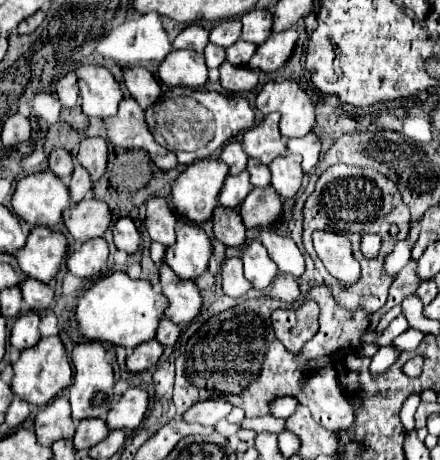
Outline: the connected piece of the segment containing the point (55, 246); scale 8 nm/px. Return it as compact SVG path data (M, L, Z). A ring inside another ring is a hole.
M36 226L26 238L26 246L16 252L20 270L26 276L36 278L44 284L48 284L58 274L58 268L64 262L64 258L66 258L64 234L44 226Z

